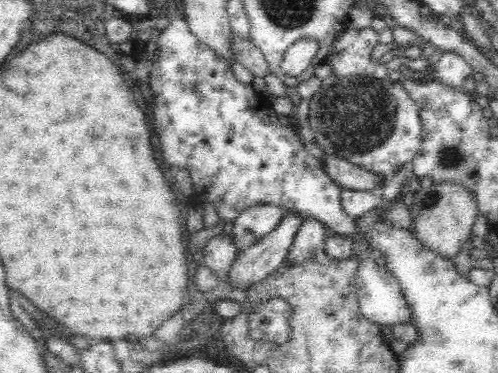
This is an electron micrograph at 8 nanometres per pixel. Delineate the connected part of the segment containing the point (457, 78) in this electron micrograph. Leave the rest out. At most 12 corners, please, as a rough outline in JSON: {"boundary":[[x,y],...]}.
{"boundary":[[444,51],[431,69],[444,86],[462,90],[473,68]]}

